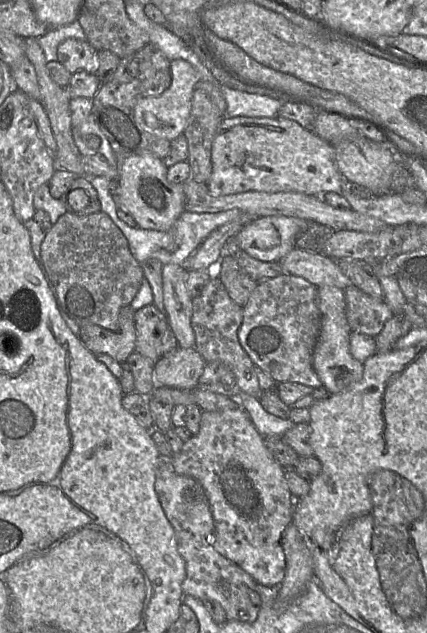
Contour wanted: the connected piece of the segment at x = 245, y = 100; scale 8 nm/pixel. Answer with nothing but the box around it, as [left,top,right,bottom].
[220,84,283,118]

